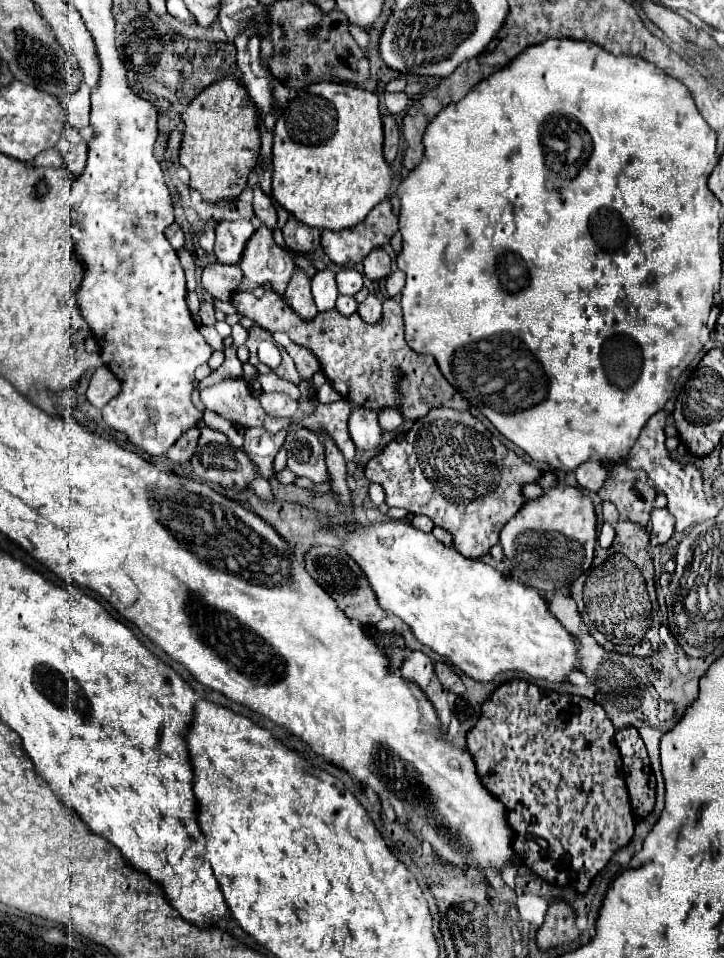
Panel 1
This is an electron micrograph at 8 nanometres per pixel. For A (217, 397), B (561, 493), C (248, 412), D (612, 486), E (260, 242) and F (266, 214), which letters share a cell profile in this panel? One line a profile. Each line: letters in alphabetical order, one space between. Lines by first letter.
A C
B
D
E
F

